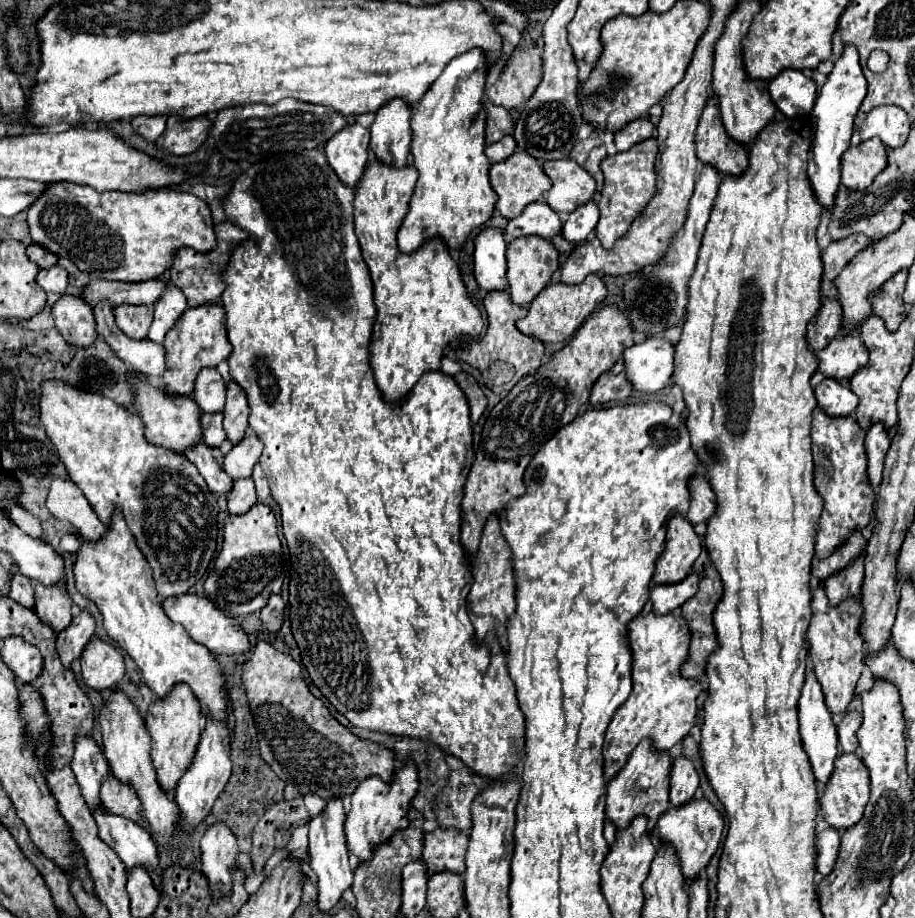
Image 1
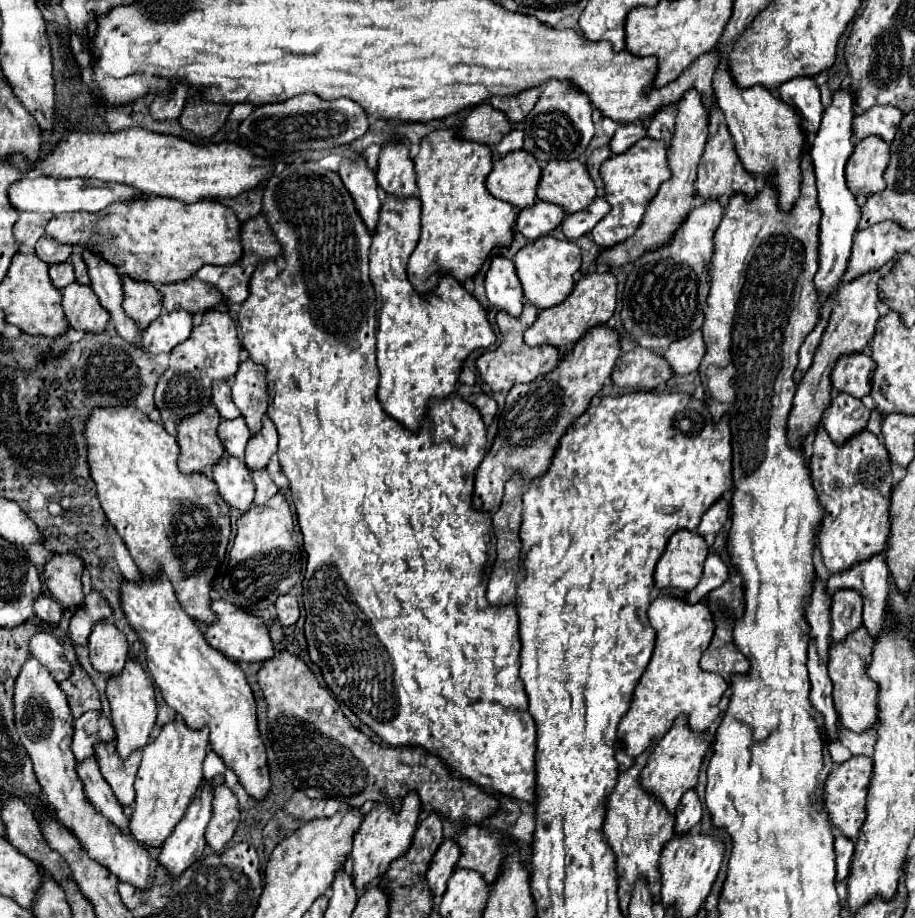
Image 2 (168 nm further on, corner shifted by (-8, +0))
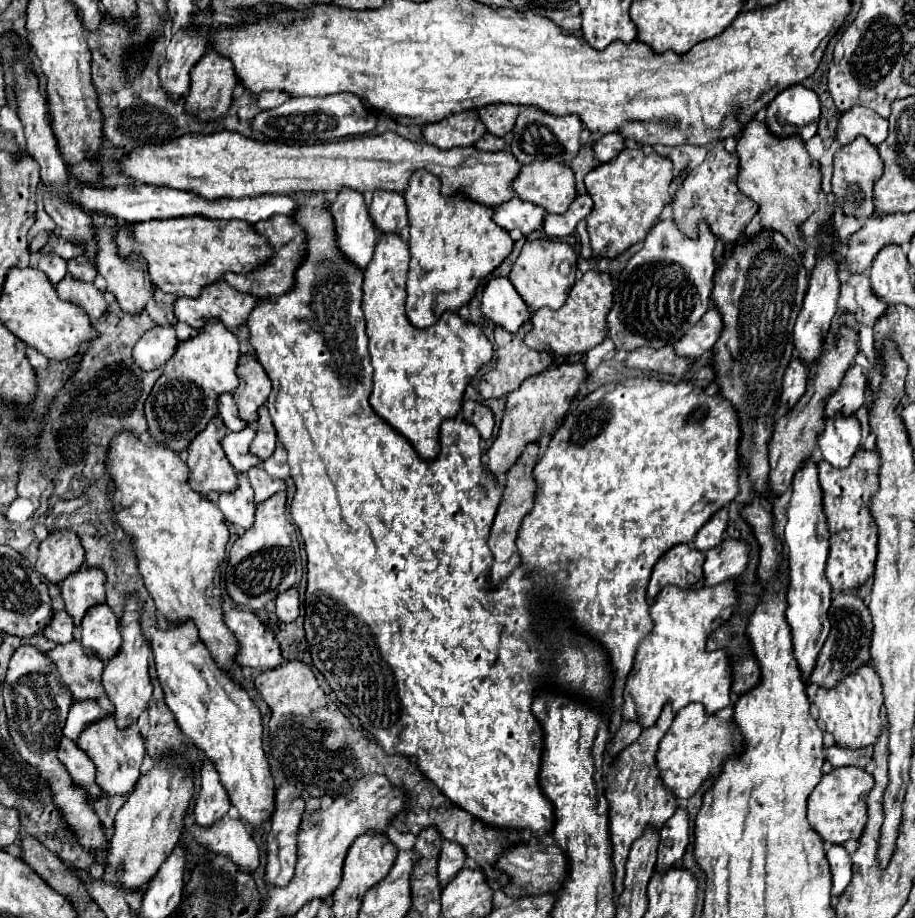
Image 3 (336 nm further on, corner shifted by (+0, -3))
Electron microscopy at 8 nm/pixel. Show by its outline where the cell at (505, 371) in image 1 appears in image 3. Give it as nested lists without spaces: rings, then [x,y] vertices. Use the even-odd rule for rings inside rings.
[[[525,322],[517,334],[511,334],[511,332],[505,332],[505,328],[497,328],[495,326],[495,344],[497,344],[497,362],[495,362],[495,368],[489,370],[481,382],[479,382],[479,392],[483,398],[503,398],[505,394],[517,390],[529,376],[535,376],[535,374],[541,374],[545,372],[551,362],[553,362],[553,354],[551,352],[537,352],[537,350],[531,350],[527,346],[523,346],[521,338],[523,334],[527,334],[531,330],[531,322]]]

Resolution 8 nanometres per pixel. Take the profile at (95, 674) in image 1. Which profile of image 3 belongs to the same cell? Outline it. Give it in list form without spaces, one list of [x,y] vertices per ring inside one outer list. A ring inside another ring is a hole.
[[[107,604],[93,606],[93,610],[85,614],[81,622],[81,632],[83,632],[81,646],[85,650],[93,650],[97,658],[107,662],[111,660],[111,656],[117,656],[121,648],[121,632],[117,618],[107,608]]]

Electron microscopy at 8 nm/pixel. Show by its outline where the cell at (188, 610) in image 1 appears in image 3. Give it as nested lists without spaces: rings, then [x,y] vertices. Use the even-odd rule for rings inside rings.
[[[229,610],[223,614],[227,628],[233,632],[239,650],[235,662],[239,666],[251,666],[269,670],[281,664],[281,650],[273,638],[273,632],[251,610]]]

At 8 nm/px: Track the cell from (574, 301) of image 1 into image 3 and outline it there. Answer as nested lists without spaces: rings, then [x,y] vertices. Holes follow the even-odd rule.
[[[589,270],[585,272],[569,292],[567,302],[559,310],[541,308],[531,318],[531,332],[525,334],[523,344],[533,350],[551,350],[559,356],[585,354],[593,346],[597,346],[607,336],[607,312],[613,306],[613,286],[611,276],[607,272]]]

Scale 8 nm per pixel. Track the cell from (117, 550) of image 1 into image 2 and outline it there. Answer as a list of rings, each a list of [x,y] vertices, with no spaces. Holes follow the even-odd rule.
[[[143,577],[143,581],[139,581],[139,583],[131,583],[125,579],[121,585],[121,607],[123,607],[129,623],[137,631],[137,635],[141,635],[141,639],[145,641],[149,673],[151,673],[155,685],[161,689],[167,705],[183,717],[187,727],[199,731],[207,725],[211,749],[239,777],[239,783],[243,785],[247,795],[253,797],[255,801],[263,801],[271,789],[271,777],[269,777],[269,767],[267,767],[265,745],[263,745],[261,733],[257,729],[255,699],[253,699],[251,687],[249,687],[241,667],[237,663],[229,661],[221,651],[213,649],[207,643],[207,639],[203,637],[197,623],[183,611],[169,579],[161,577],[161,581],[149,581],[149,577]]]

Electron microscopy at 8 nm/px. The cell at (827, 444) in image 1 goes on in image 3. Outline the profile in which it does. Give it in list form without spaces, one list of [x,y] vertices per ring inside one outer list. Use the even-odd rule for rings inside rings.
[[[863,450],[853,456],[847,468],[835,470],[825,460],[817,462],[819,484],[823,488],[823,508],[829,526],[829,558],[827,558],[827,580],[833,590],[853,590],[867,582],[875,572],[877,558],[877,524],[869,512],[869,504],[877,494],[879,482],[879,454],[875,450]]]

